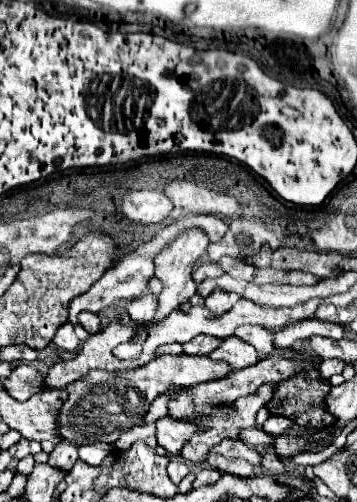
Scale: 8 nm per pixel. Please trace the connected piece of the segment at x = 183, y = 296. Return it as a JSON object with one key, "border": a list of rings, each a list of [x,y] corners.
{"border":[[[187,228],[183,230],[171,244],[167,244],[163,248],[163,252],[159,252],[153,260],[155,264],[155,276],[163,282],[163,292],[159,294],[159,310],[155,314],[155,322],[163,320],[171,310],[179,308],[183,302],[187,302],[195,290],[197,290],[197,284],[193,280],[193,266],[197,262],[197,258],[207,250],[209,246],[209,236],[205,230],[201,228]]]}

